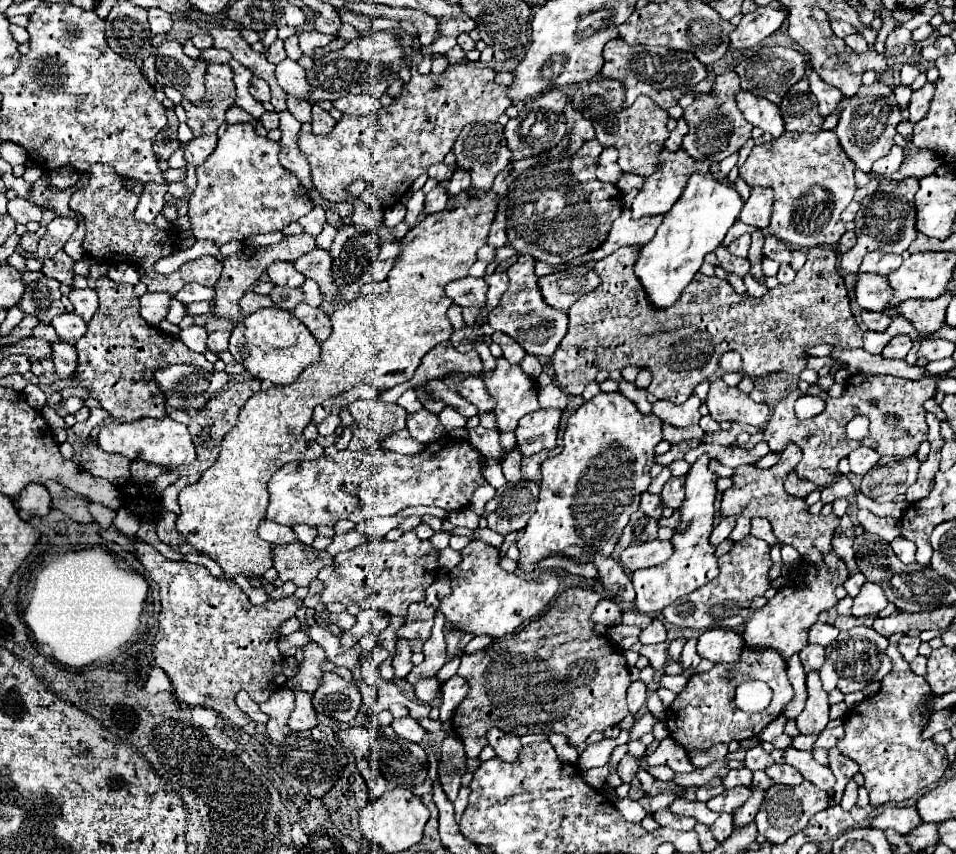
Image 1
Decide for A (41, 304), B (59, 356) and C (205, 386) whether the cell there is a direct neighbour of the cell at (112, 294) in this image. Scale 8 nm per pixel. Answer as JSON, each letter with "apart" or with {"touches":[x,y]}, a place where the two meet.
{"A":"apart","B":{"touches":[75,364]},"C":{"touches":[187,364]}}

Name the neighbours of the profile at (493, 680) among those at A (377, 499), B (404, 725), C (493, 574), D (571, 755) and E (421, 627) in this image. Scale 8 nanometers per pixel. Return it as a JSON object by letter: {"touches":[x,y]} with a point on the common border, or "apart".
{"A":"apart","B":"apart","C":{"touches":[529,619]},"D":{"touches":[565,737]},"E":"apart"}

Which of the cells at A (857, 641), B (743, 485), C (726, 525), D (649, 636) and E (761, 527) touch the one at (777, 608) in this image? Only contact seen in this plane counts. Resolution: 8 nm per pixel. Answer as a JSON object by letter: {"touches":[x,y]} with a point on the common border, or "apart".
{"A":"apart","B":{"touches":[823,559]},"C":"apart","D":"apart","E":"apart"}

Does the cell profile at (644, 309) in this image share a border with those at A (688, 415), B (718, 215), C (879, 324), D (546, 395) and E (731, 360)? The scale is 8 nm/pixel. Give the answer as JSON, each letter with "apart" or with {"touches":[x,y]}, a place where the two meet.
{"A":{"touches":[673,402]},"B":{"touches":[646,291]},"C":{"touches":[861,325]},"D":{"touches":[561,389]},"E":{"touches":[730,351]}}

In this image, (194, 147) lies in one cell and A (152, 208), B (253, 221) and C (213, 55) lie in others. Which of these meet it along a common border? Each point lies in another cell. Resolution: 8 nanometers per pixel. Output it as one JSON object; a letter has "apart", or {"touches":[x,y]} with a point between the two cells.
{"A":"apart","B":{"touches":[209,154]},"C":"apart"}

